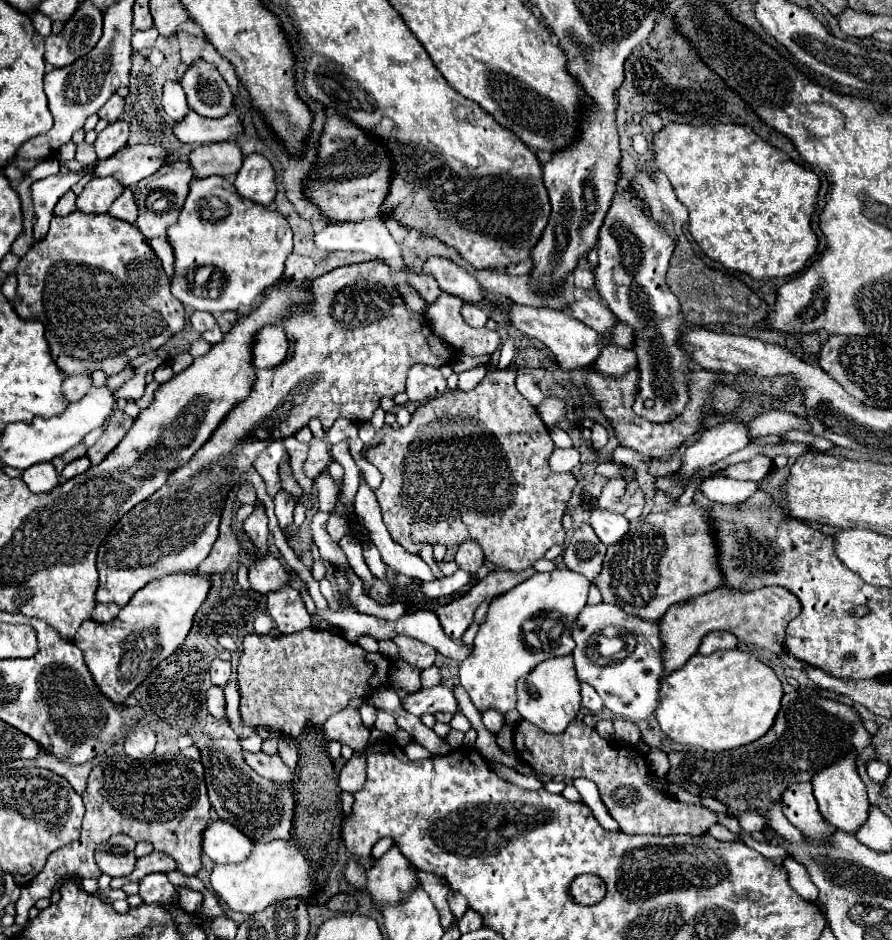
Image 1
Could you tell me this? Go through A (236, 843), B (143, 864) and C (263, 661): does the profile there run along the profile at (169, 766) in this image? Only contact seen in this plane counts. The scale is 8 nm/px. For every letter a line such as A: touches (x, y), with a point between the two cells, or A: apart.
A: touches (201, 839)
B: touches (168, 855)
C: apart

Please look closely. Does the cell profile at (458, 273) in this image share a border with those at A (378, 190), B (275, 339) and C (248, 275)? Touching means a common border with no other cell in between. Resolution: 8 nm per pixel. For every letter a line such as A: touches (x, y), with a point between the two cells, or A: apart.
A: apart
B: apart
C: apart

